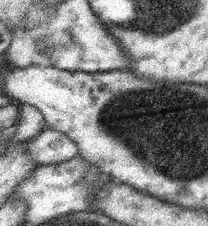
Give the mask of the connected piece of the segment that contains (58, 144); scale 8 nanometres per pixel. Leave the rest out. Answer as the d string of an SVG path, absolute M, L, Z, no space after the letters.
M43 127L25 144L25 155L38 165L52 165L67 161L77 155L77 145L66 135L54 129Z

